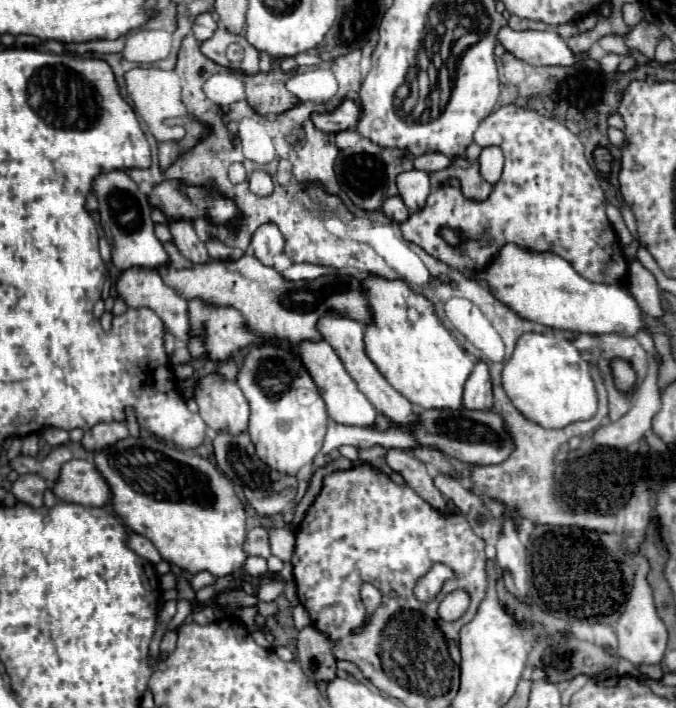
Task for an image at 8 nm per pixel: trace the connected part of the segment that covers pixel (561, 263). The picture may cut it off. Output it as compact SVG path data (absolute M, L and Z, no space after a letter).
M506 244L500 256L488 264L488 272L472 272L472 278L484 280L492 296L508 304L524 320L550 328L582 334L622 334L634 336L644 328L644 312L638 302L618 284L594 284L582 278L564 258L552 252L524 252L516 244Z

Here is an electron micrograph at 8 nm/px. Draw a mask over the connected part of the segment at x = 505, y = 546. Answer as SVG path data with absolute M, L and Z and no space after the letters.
M504 518L502 530L496 540L496 564L504 570L506 588L520 600L528 598L528 566L526 566L526 548L518 538L514 520Z

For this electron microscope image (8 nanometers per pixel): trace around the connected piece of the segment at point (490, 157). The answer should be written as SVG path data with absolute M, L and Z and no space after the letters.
M488 146L482 150L480 158L480 172L482 176L490 182L490 184L496 184L502 176L502 166L504 166L504 156L502 156L502 150L496 148L496 146Z

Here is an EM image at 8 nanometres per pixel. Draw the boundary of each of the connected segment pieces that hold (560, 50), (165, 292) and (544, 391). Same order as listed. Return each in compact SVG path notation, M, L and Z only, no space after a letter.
M504 26L496 40L506 48L506 52L532 66L570 66L576 60L564 38L552 30L516 32L510 26Z
M128 268L128 272L120 272L120 276L116 280L116 292L126 302L128 308L144 308L146 306L146 308L154 310L160 316L160 320L164 322L168 332L172 332L182 342L190 340L190 336L188 336L188 330L190 330L188 300L184 300L172 288L168 288L162 282L162 278L158 276L158 272L148 272L148 268Z
M524 334L518 338L514 354L504 364L502 370L502 388L506 390L508 398L528 420L540 424L542 428L564 428L578 420L590 420L596 414L596 390L590 378L590 366L582 360L580 352L572 346L566 338L556 338L554 334Z

